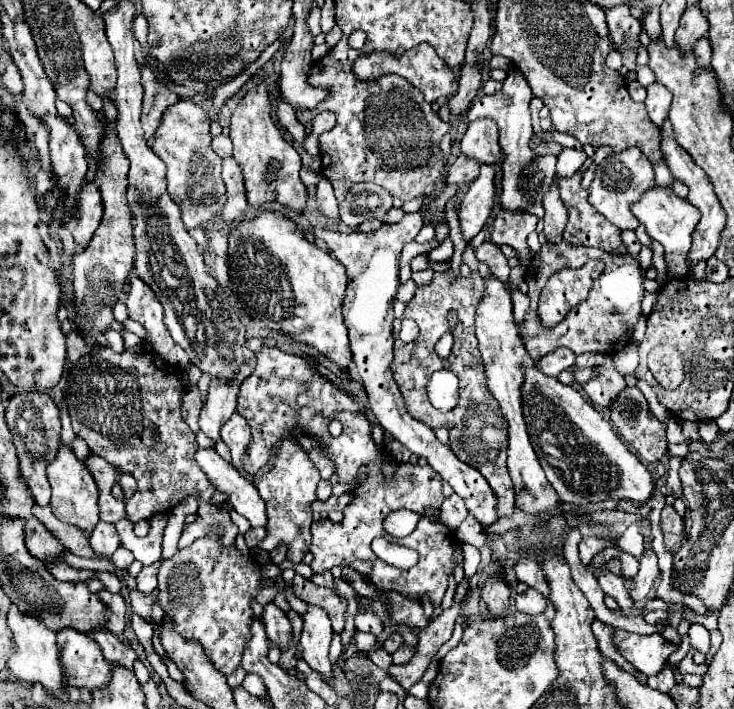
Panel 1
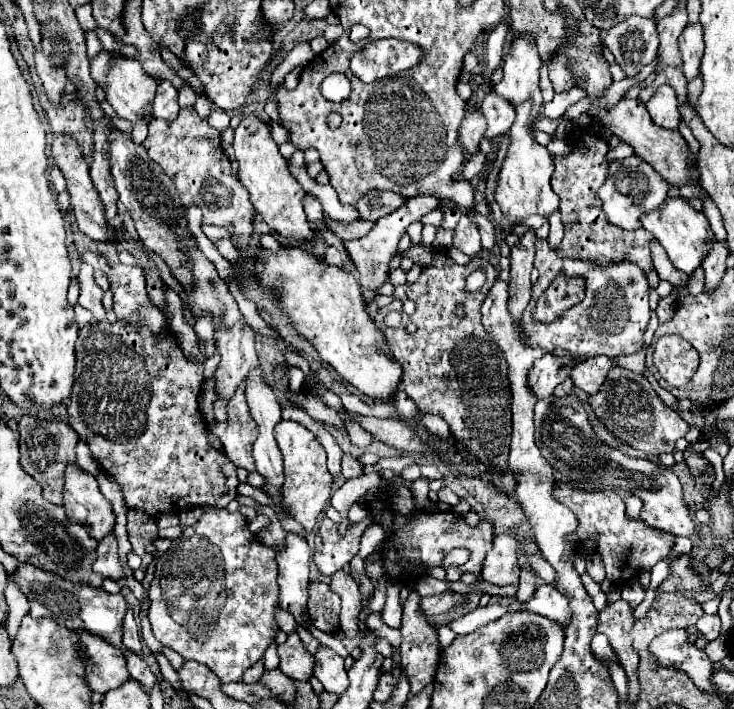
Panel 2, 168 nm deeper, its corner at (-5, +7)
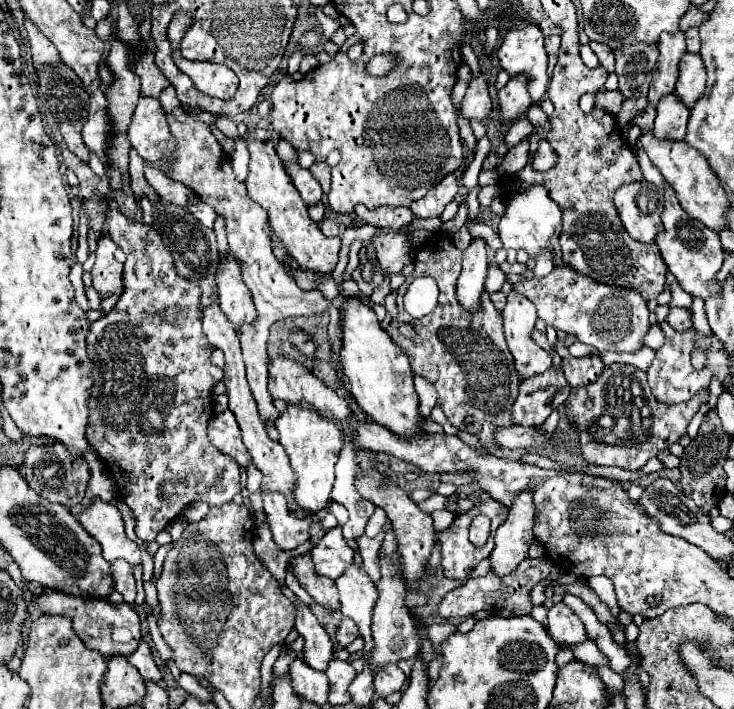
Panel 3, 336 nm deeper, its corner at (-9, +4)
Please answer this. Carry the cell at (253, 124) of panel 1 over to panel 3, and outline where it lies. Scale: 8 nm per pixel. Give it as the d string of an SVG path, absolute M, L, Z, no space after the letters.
M256 128L254 134L248 136L246 146L250 150L250 174L246 178L248 196L268 212L268 220L270 220L272 230L284 242L288 254L304 270L314 270L314 272L320 272L320 274L332 272L336 262L338 262L340 240L326 238L322 234L322 230L318 228L318 224L310 220L308 206L304 206L304 200L300 198L300 192L294 188L290 176L286 174L286 168L284 168L282 160L276 154L272 134L268 130Z

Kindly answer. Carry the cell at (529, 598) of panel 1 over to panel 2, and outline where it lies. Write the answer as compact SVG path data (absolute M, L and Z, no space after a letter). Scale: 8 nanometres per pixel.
M538 585L534 597L524 603L524 609L558 623L562 629L568 625L568 619L572 619L568 611L568 599L564 599L554 585Z

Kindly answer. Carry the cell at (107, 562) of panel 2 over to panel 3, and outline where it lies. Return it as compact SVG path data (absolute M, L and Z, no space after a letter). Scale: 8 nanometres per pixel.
M122 558L112 562L112 578L114 578L114 588L124 596L124 602L134 604L136 598L136 580L132 576L132 566L124 562Z

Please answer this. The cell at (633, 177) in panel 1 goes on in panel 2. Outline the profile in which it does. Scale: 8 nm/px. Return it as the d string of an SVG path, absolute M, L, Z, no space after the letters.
M632 155L632 157L610 163L608 177L598 191L598 197L602 201L602 209L610 223L628 231L636 231L642 227L640 217L660 207L660 203L664 203L668 187L670 185L644 159L640 159L638 155Z

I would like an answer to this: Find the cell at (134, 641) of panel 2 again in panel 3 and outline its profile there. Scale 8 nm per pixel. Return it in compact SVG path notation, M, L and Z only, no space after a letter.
M140 642L138 648L128 656L128 662L134 664L138 668L138 672L142 674L142 678L146 680L154 680L154 682L160 682L162 680L162 674L154 662L154 656L152 656L152 646L148 642Z

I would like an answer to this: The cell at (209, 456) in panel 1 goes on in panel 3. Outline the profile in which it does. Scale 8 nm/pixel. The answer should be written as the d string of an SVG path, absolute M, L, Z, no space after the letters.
M296 598L294 608L296 608L296 632L306 642L302 658L312 668L324 672L328 662L332 660L334 644L332 644L330 636L326 634L326 630L322 628L322 624L318 622L318 618L312 614L310 606L306 606L300 598Z

